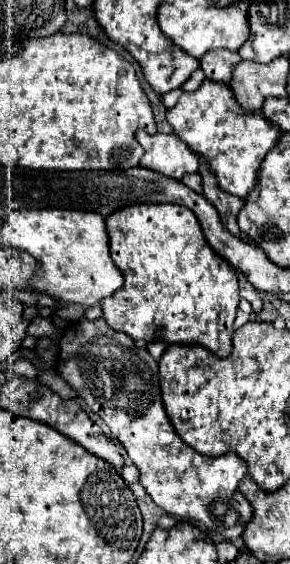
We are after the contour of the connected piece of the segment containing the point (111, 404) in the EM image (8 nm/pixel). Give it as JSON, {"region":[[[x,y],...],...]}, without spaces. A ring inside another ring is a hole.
{"region":[[[83,318],[81,322],[65,330],[59,342],[59,362],[63,366],[63,368],[57,368],[59,376],[73,390],[79,392],[79,398],[87,404],[87,408],[93,414],[97,414],[109,426],[111,434],[125,446],[129,458],[141,472],[141,478],[139,478],[141,486],[147,490],[147,494],[153,498],[153,502],[159,508],[187,522],[197,520],[211,532],[229,532],[229,540],[235,540],[243,534],[247,522],[253,516],[253,508],[249,500],[237,490],[239,482],[247,474],[247,464],[245,462],[241,464],[241,458],[235,452],[225,452],[215,458],[201,456],[177,436],[161,402],[157,360],[151,358],[151,354],[145,348],[137,348],[135,342],[127,338],[127,334],[111,330],[103,318],[95,322]]]}

